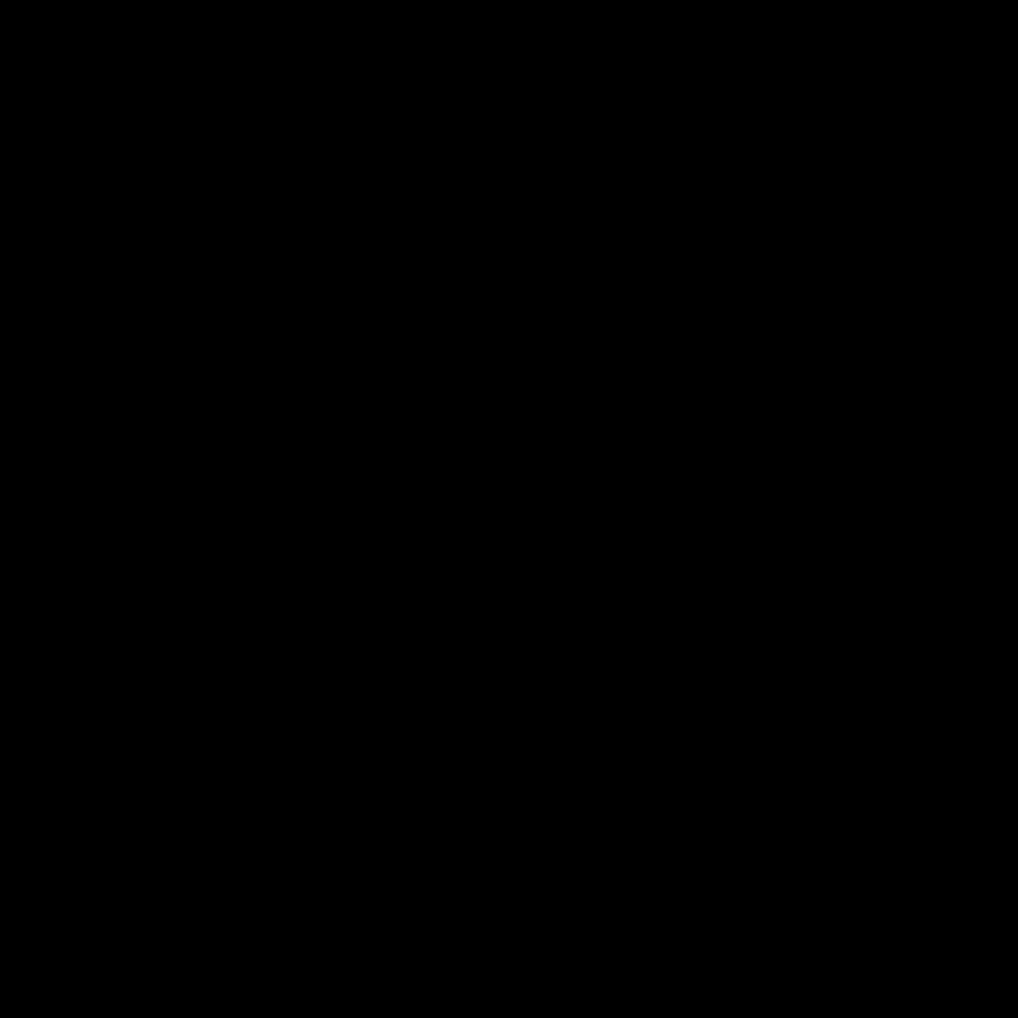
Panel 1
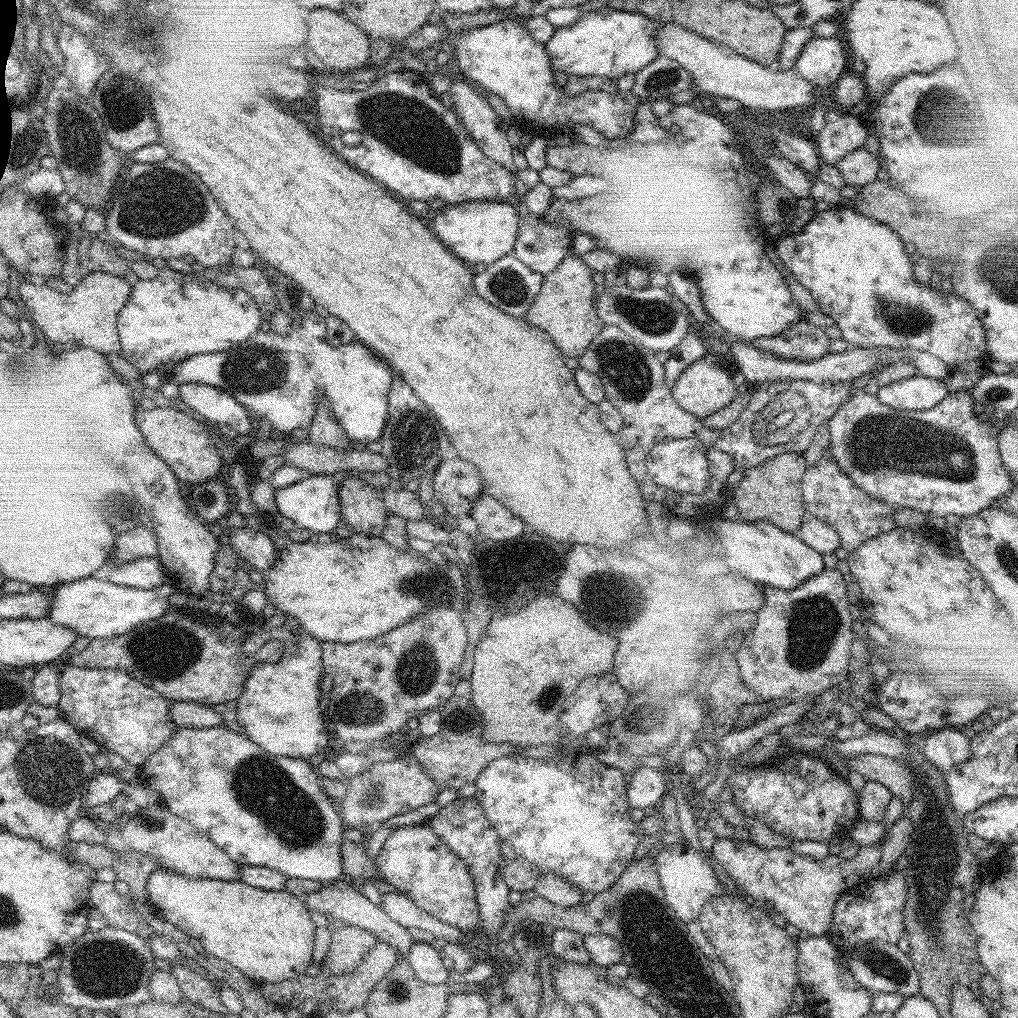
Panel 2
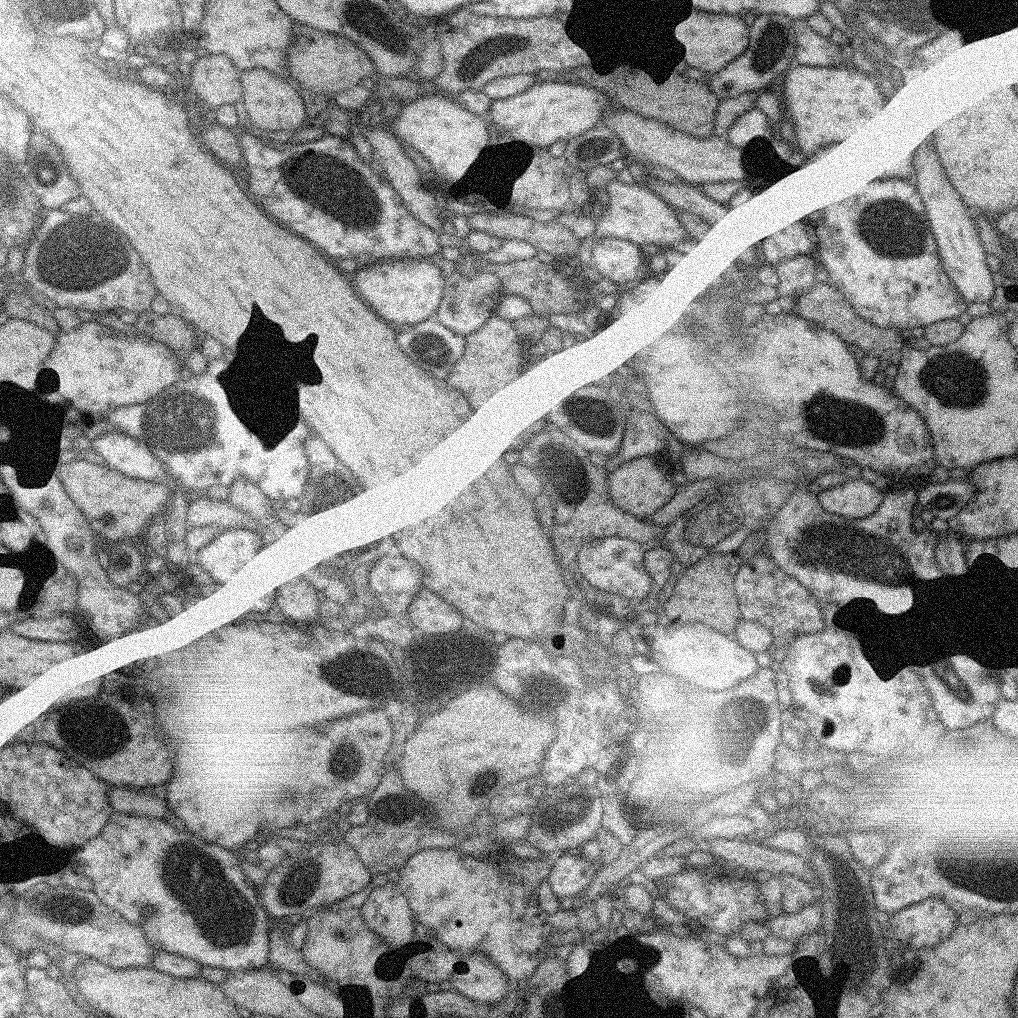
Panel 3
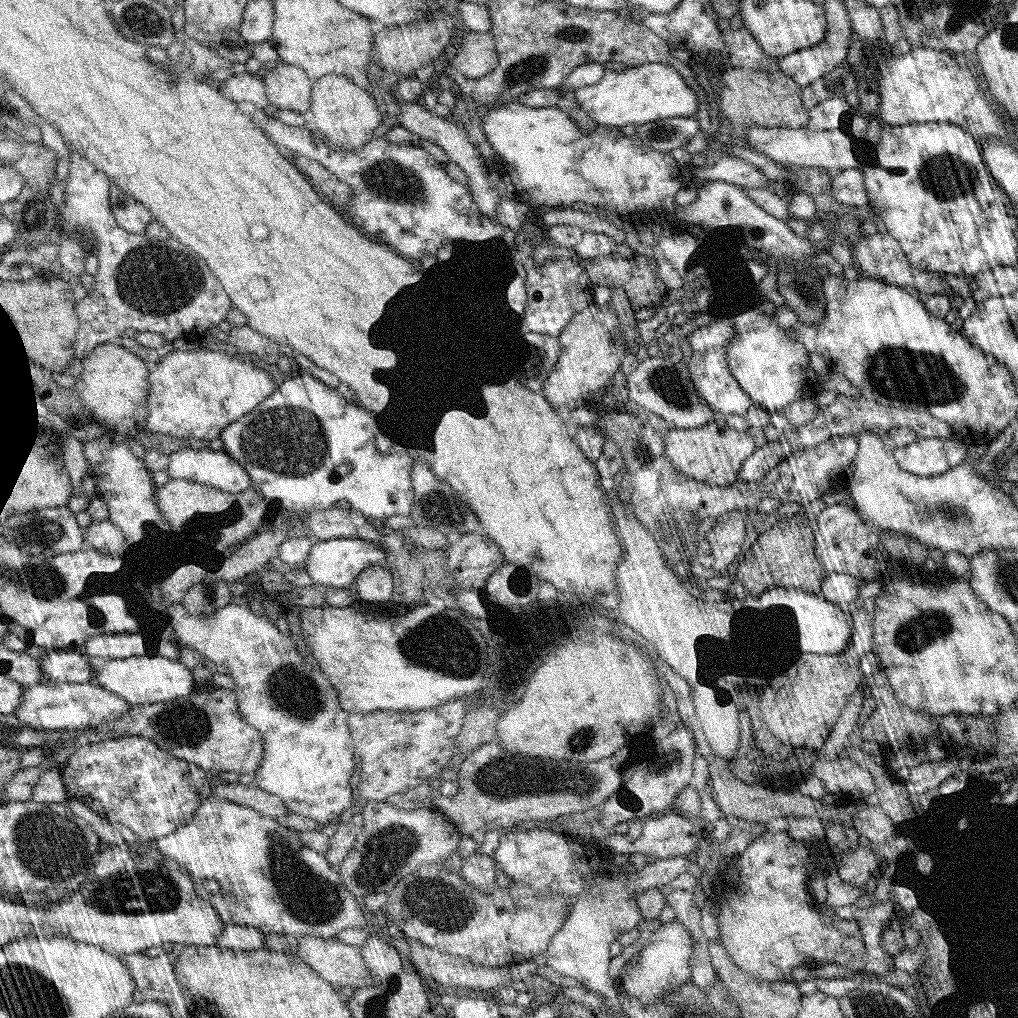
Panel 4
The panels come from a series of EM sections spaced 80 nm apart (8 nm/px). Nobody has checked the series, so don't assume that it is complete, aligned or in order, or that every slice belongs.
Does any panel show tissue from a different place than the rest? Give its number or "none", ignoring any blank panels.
none

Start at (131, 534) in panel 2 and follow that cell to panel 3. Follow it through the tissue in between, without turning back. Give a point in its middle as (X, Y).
(61, 597)

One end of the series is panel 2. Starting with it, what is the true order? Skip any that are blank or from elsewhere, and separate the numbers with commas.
2, 3, 4

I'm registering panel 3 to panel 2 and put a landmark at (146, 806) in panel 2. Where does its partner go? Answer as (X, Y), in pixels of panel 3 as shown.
(73, 891)

